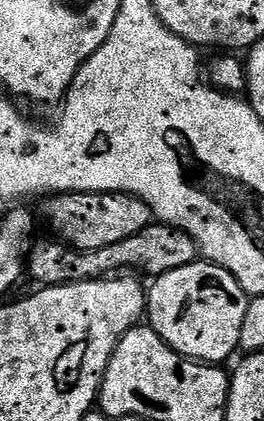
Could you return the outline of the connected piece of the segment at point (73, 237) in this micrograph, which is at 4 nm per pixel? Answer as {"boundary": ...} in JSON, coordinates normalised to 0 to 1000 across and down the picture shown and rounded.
{"boundary":[[[205,461],[163,473],[167,480],[152,489],[152,508],[144,499],[144,518],[170,527],[212,558],[223,561],[277,594],[352,594],[356,589],[405,589],[413,580],[447,580],[447,570],[492,570],[492,561],[523,561],[523,551],[538,551],[538,542],[580,534],[583,520],[576,496],[564,494],[523,466],[504,461]]]}

